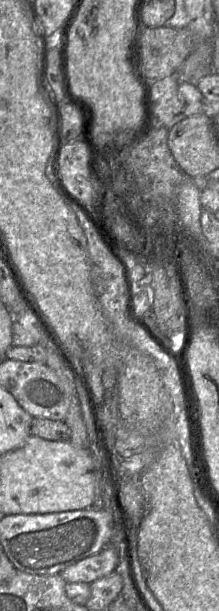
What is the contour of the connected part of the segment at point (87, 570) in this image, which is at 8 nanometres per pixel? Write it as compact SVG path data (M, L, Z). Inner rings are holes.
M106 546L100 552L68 566L59 574L66 583L85 582L88 584L111 574L119 562L114 546Z

